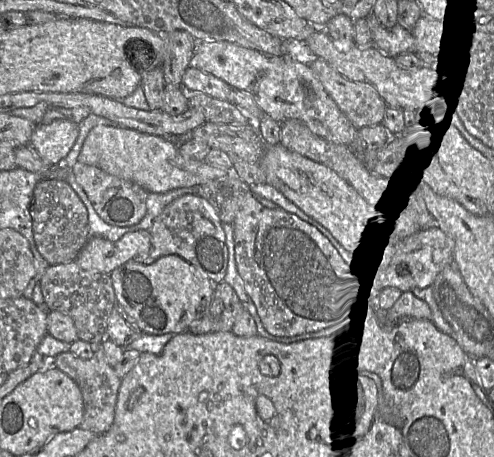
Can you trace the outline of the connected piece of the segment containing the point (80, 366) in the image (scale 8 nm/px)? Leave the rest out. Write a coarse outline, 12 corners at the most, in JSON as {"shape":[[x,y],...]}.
{"shape":[[102,343],[90,359],[67,351],[52,365],[81,391],[79,427],[95,434],[113,424],[121,378]]}

